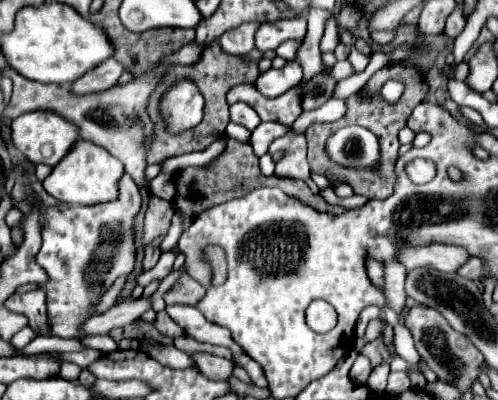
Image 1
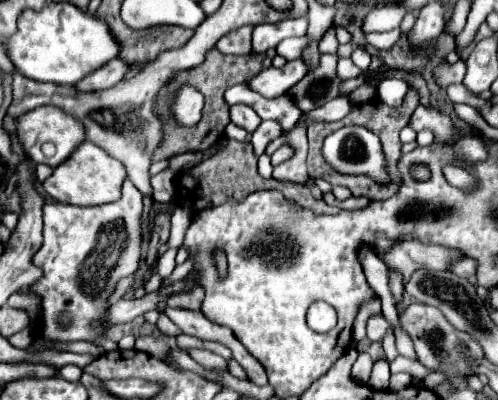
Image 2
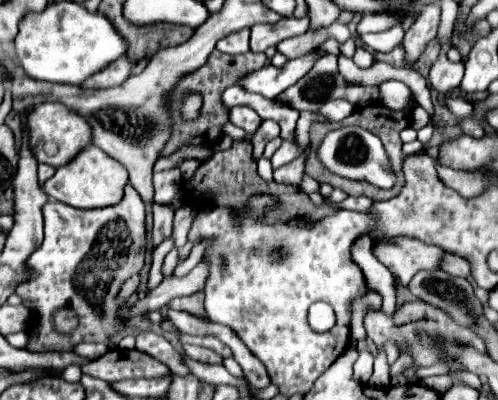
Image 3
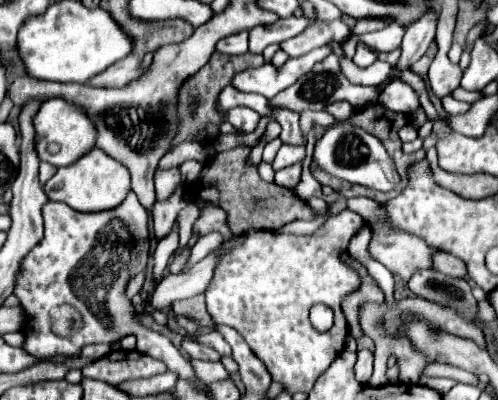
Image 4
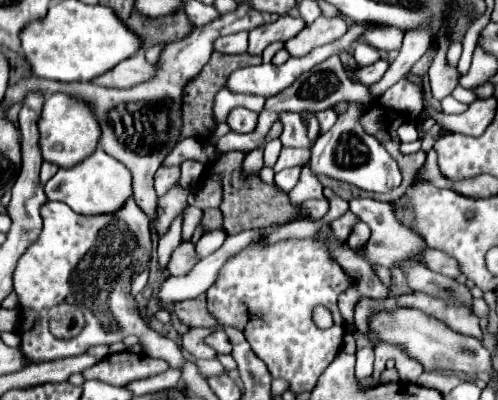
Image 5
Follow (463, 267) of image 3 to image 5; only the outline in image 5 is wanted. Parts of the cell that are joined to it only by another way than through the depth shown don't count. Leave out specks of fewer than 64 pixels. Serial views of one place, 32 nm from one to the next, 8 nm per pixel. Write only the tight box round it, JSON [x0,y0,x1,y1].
[426,250,462,278]

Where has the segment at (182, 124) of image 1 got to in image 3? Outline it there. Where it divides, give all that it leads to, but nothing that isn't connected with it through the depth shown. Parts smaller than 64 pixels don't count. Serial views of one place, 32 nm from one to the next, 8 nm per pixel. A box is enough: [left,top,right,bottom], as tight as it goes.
[180,92,202,122]

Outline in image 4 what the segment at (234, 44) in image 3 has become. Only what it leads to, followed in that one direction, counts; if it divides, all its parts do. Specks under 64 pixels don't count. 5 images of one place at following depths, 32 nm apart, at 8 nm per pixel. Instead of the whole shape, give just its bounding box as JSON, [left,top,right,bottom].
[216,30,248,54]

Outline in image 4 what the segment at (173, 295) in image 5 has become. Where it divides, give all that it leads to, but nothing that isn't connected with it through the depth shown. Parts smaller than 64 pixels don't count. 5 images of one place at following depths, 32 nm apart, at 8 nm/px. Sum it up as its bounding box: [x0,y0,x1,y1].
[146,254,216,310]

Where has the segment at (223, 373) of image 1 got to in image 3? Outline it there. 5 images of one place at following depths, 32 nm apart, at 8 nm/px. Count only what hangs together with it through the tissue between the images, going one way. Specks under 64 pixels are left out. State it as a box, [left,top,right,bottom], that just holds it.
[184,346,224,364]

